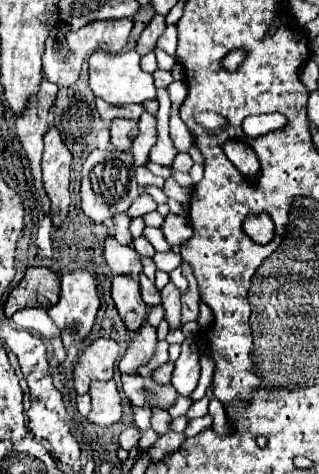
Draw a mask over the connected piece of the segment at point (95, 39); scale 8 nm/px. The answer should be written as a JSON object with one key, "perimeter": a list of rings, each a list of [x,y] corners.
{"perimeter":[[[108,19],[108,21],[92,21],[86,27],[66,33],[64,37],[54,35],[46,43],[46,53],[44,53],[44,77],[50,83],[56,83],[58,87],[72,87],[78,77],[80,77],[80,67],[82,63],[96,51],[106,51],[106,53],[120,53],[128,41],[132,29],[132,19]]]}

